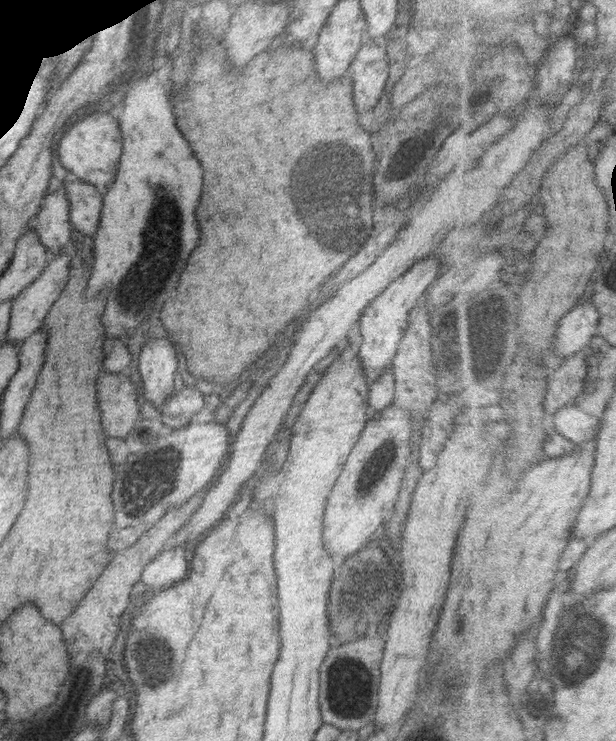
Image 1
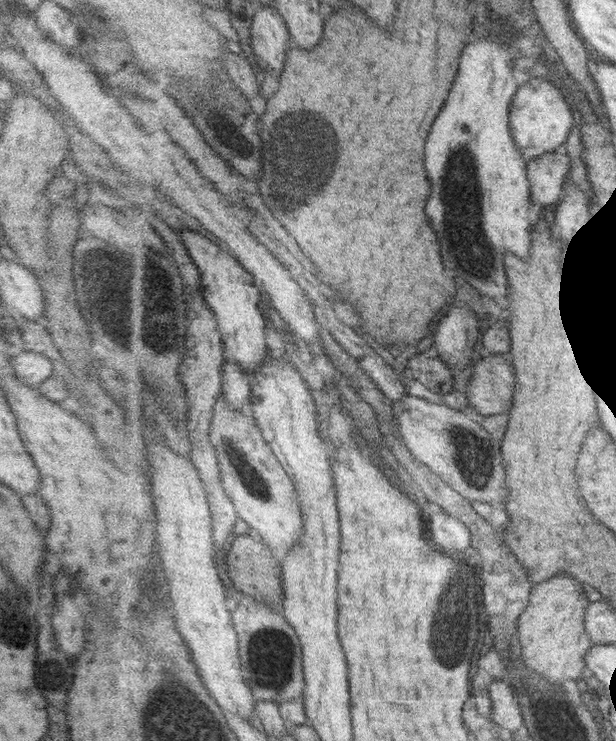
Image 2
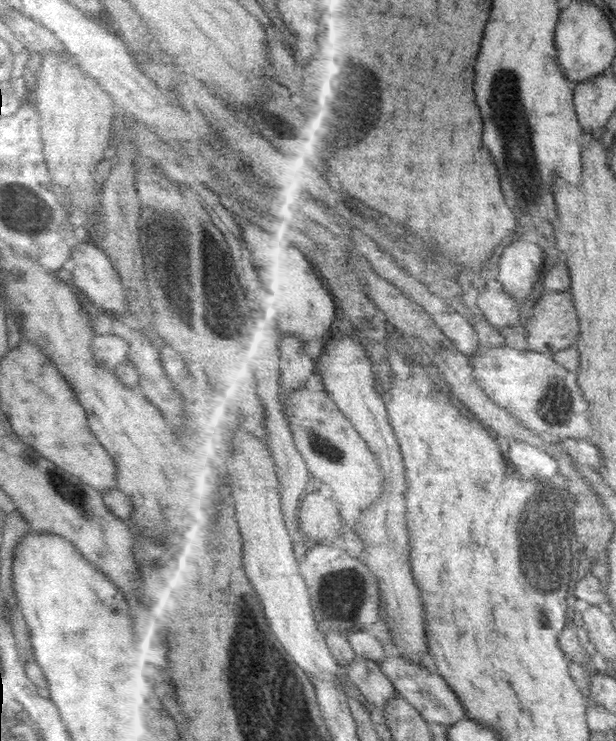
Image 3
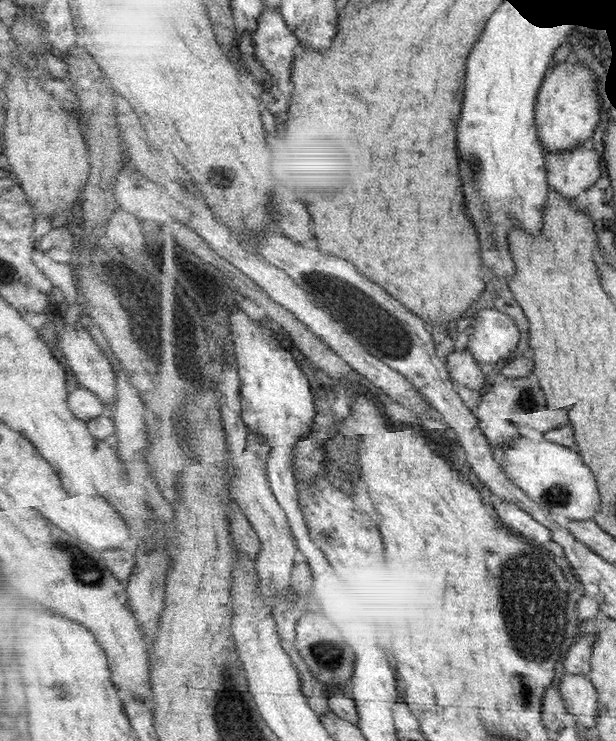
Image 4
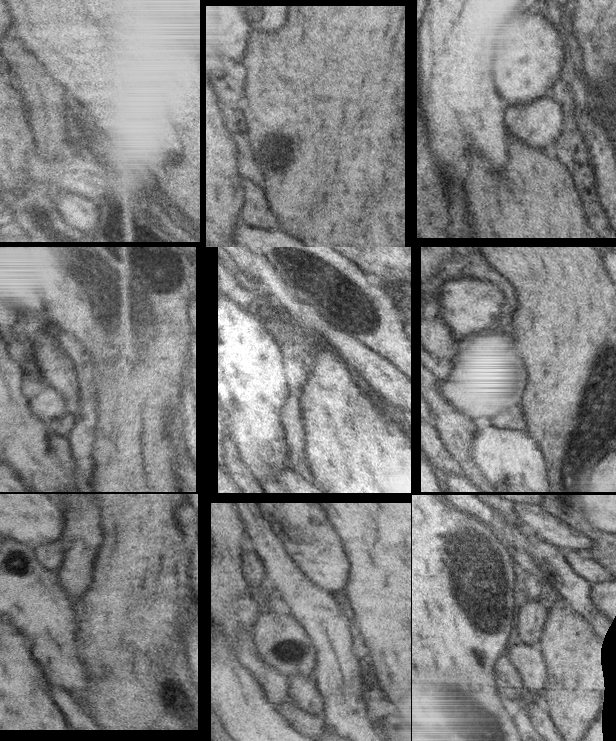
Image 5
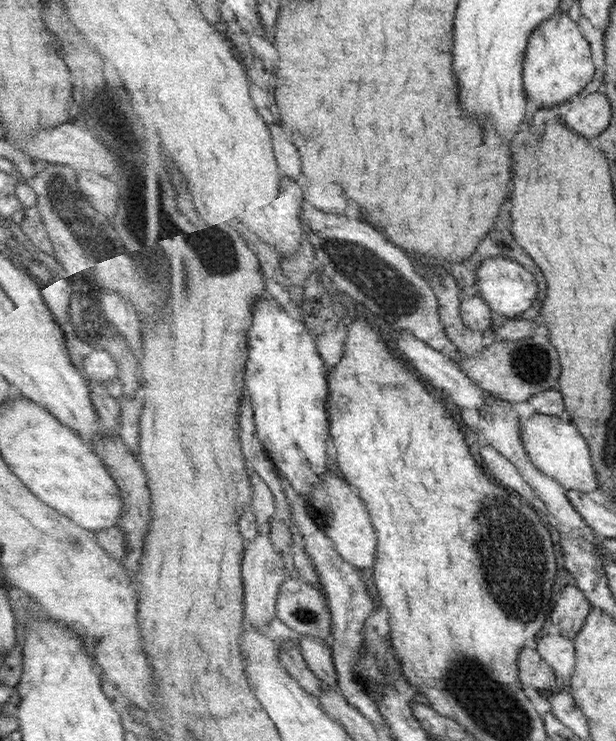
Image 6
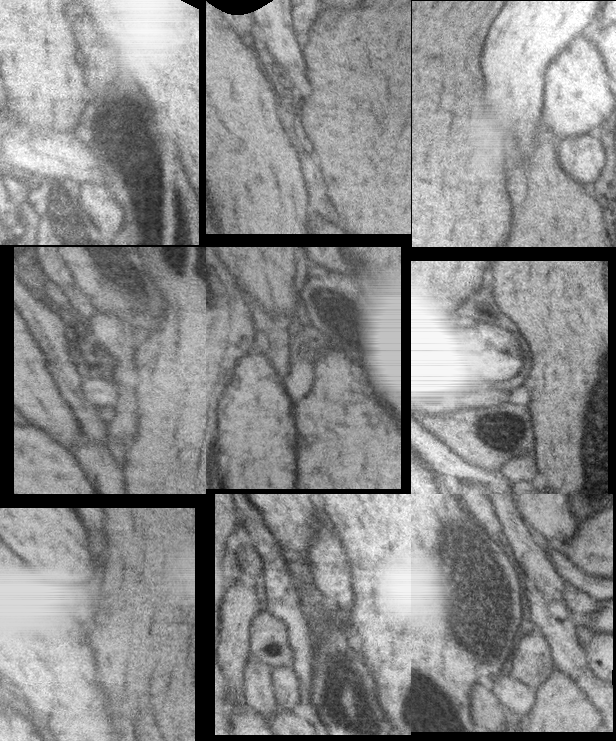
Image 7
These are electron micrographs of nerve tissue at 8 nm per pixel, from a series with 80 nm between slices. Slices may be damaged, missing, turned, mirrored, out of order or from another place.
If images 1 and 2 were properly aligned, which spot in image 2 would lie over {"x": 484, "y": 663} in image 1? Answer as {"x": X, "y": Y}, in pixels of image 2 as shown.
{"x": 112, "y": 632}

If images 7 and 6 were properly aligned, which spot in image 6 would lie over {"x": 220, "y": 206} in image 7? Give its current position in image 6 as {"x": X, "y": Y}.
{"x": 192, "y": 190}

